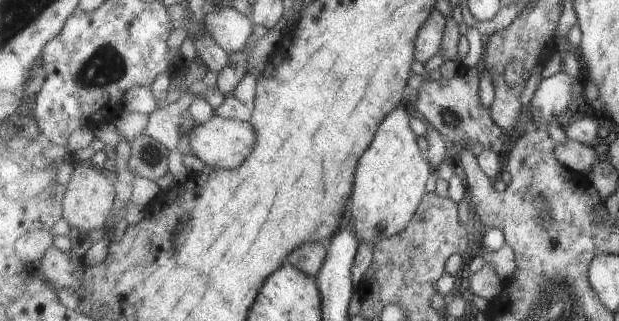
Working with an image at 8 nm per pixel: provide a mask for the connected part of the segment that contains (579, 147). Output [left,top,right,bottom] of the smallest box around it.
[555,141,603,173]

